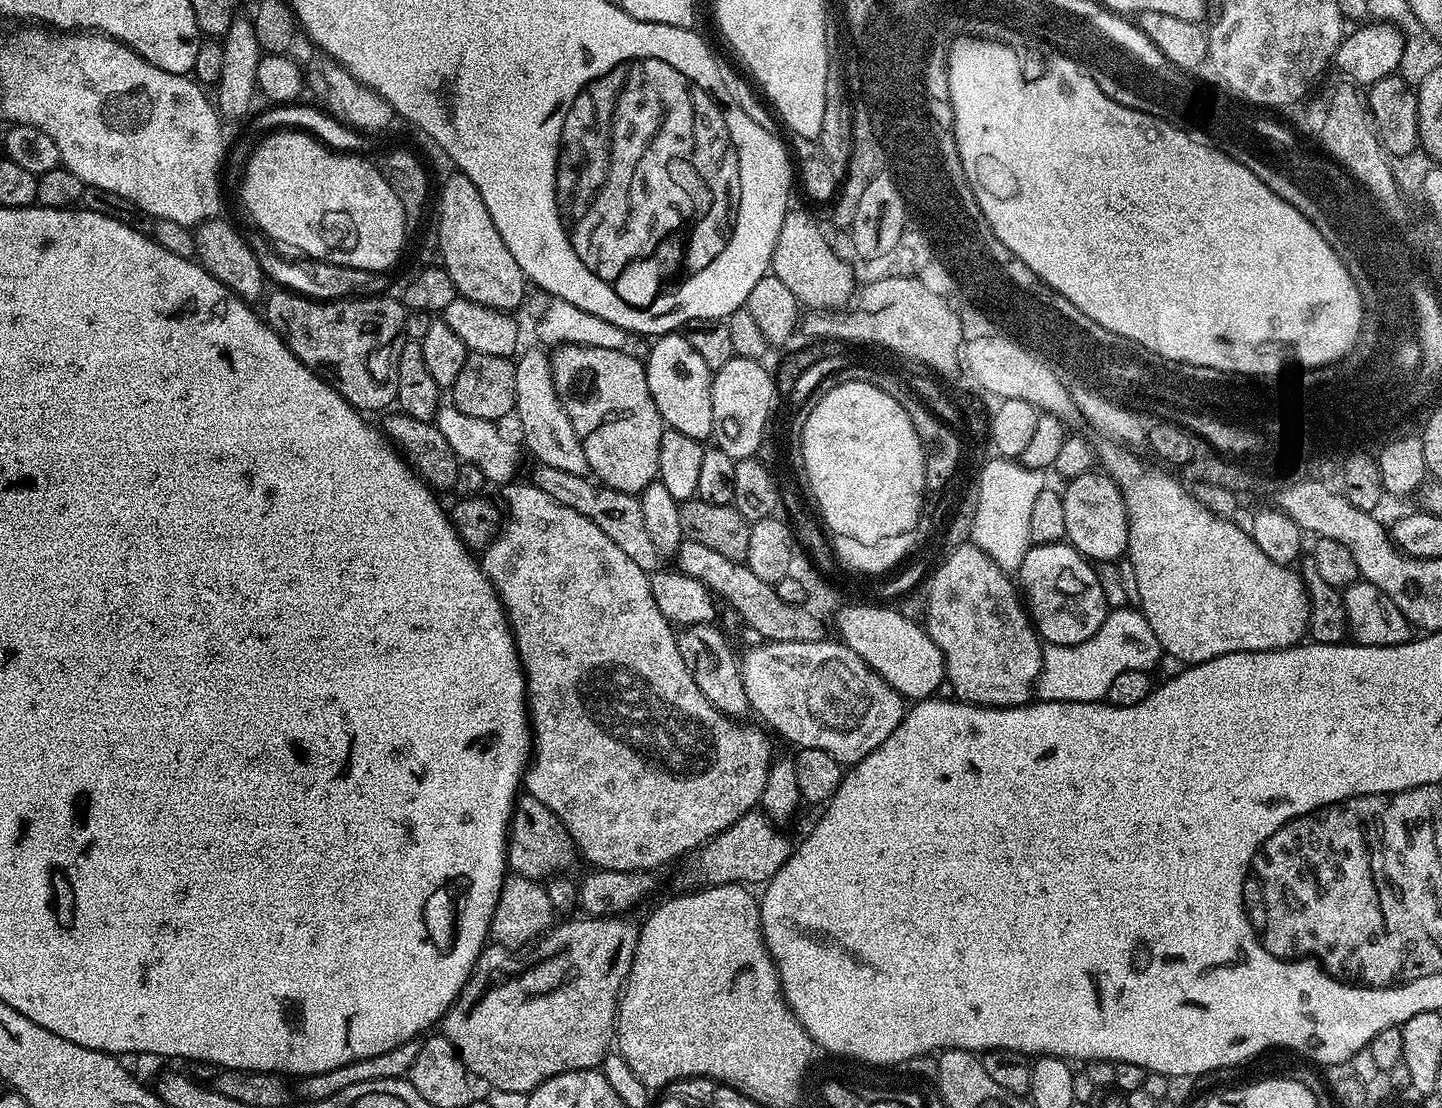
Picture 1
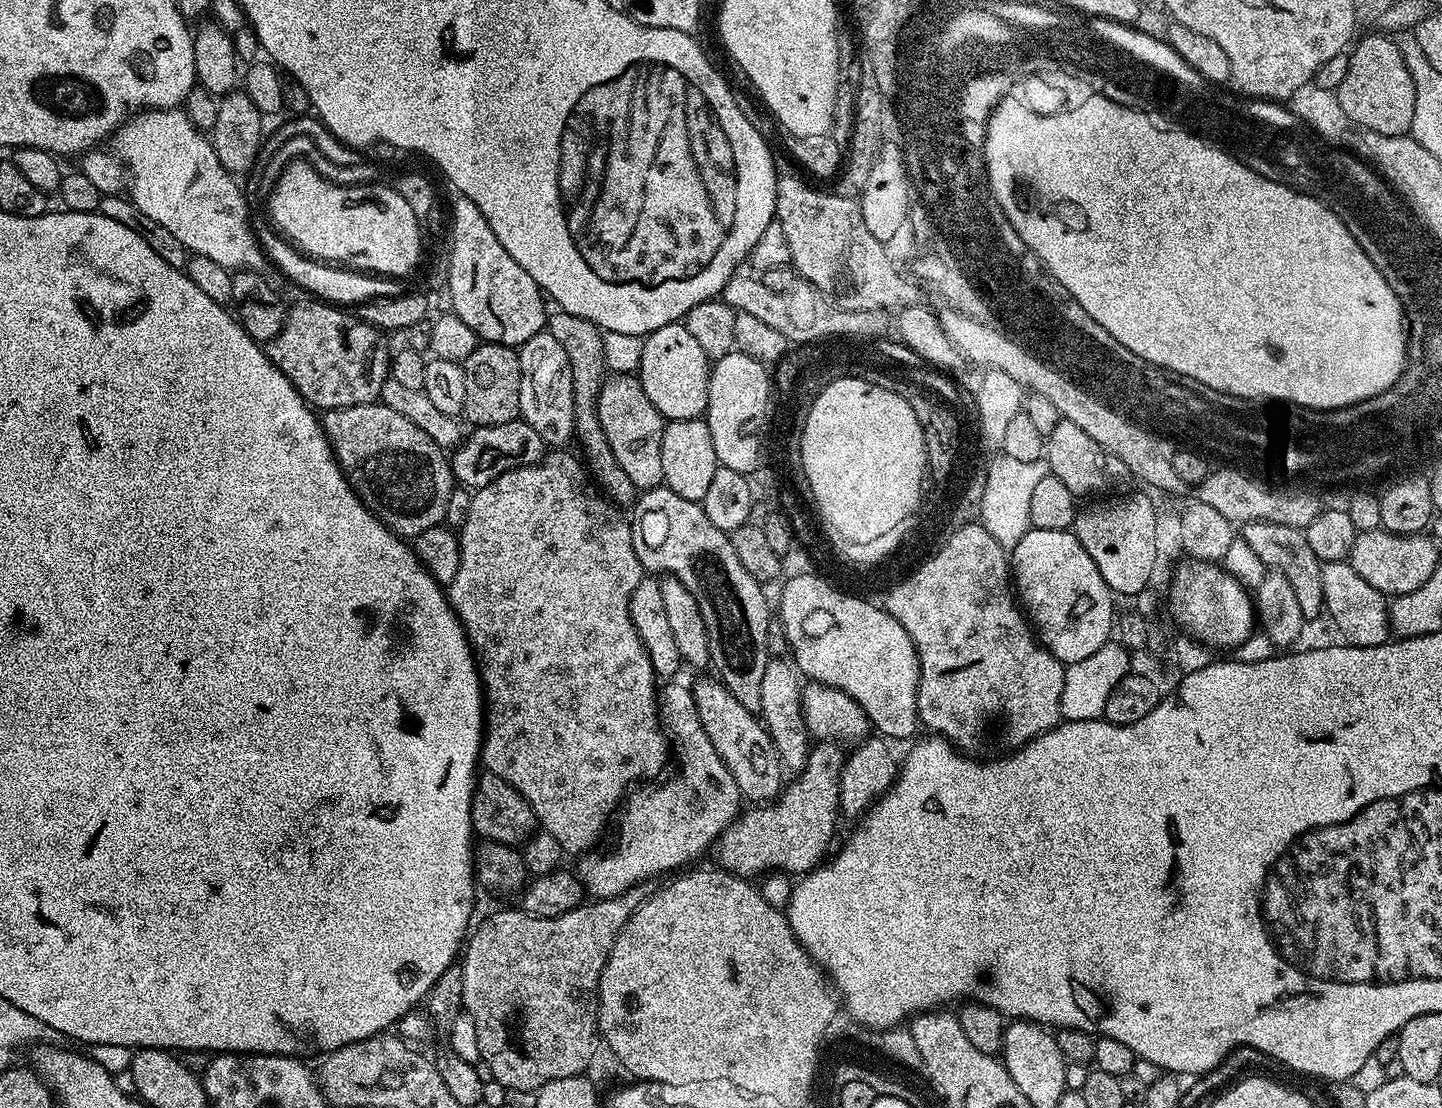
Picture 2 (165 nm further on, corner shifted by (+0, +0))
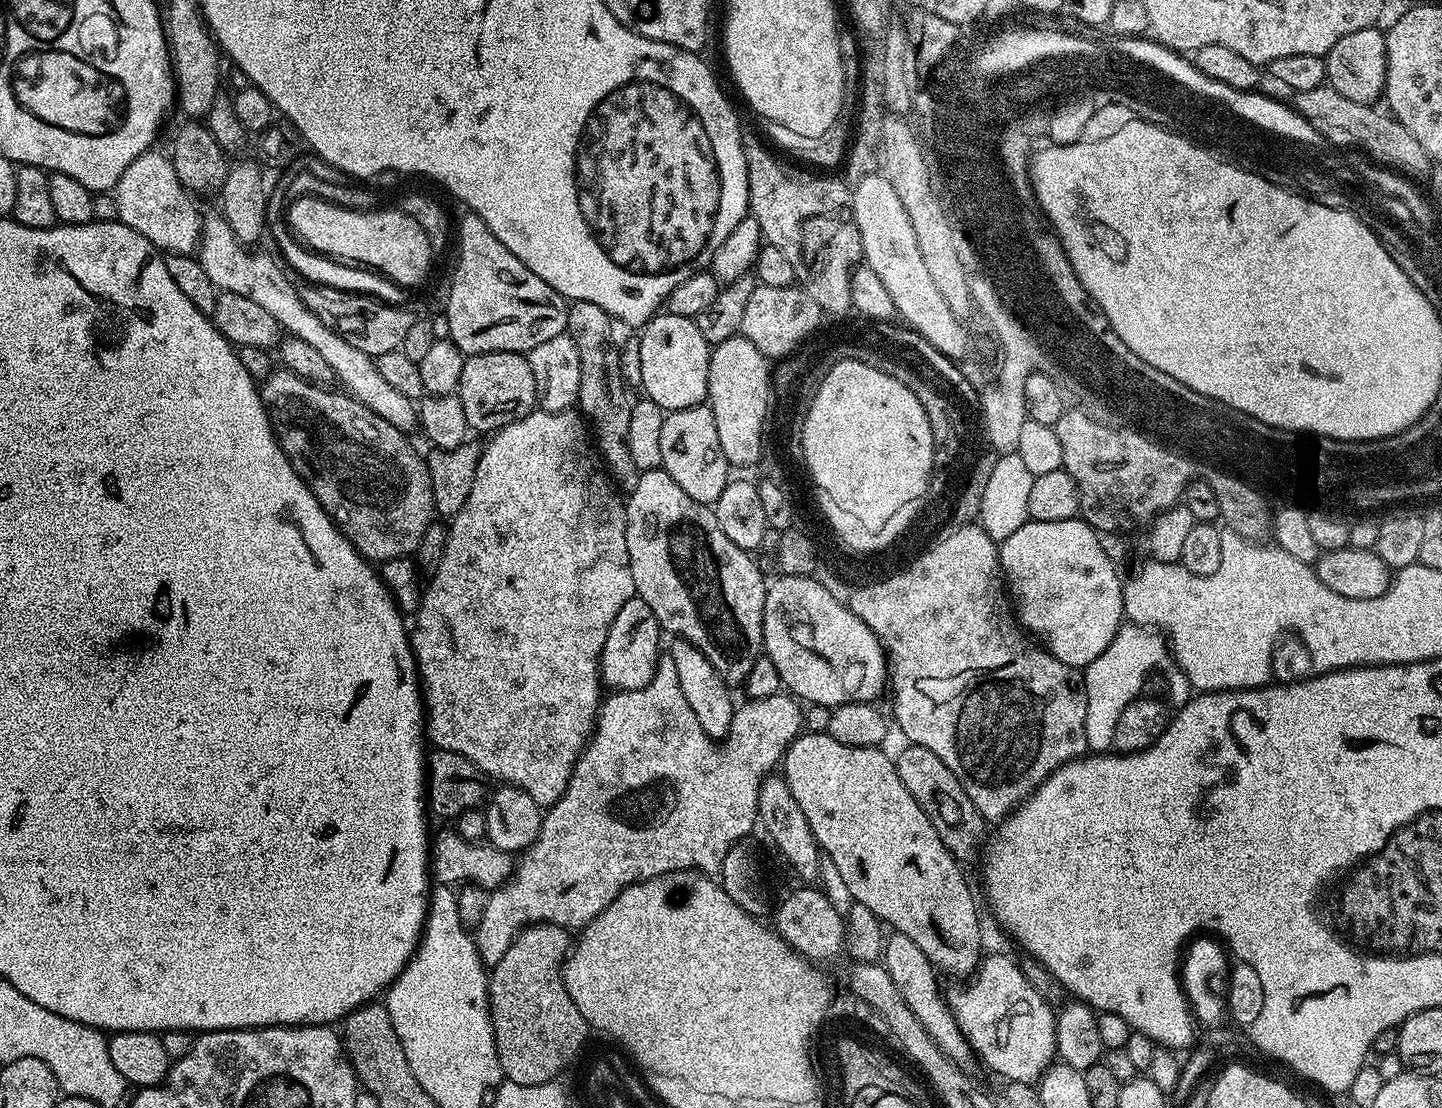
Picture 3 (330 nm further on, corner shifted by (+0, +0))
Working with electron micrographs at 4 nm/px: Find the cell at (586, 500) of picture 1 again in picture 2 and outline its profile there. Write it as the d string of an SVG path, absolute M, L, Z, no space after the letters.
M519 418L510 422L502 422L498 426L473 427L472 433L465 435L456 444L450 456L452 479L467 490L484 488L503 472L515 468L524 468L544 459L546 445L544 439L524 420Z

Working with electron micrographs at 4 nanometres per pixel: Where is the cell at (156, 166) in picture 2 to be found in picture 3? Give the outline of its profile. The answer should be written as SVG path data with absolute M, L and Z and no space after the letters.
M216 214L203 221L198 259L206 274L210 274L210 282L216 285L220 292L233 292L250 298L276 319L287 335L302 338L302 342L314 346L314 350L318 350L318 354L322 354L322 359L330 365L335 381L342 384L340 386L347 395L362 402L379 417L385 418L386 422L394 425L400 432L410 434L412 430L414 432L417 429L419 413L413 400L394 390L394 386L390 386L382 378L382 374L378 374L378 366L373 357L358 350L358 346L350 346L346 338L330 330L330 326L326 326L326 322L322 322L322 318L318 318L318 314L314 314L314 310L306 306L297 285L294 286L288 281L289 273L280 264L281 269L270 257L263 256L260 252L252 253L252 250L237 241L234 230L227 224L223 215Z

